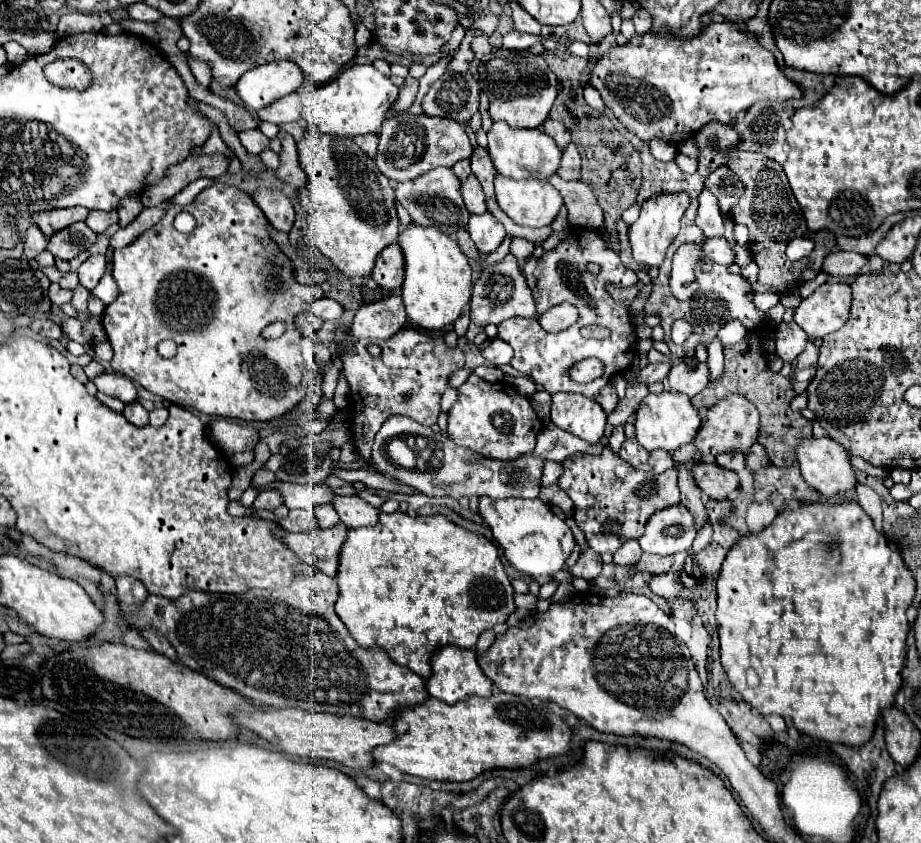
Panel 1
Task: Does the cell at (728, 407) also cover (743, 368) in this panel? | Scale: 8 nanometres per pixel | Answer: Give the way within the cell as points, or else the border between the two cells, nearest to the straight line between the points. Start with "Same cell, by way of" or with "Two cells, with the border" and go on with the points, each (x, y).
Two cells, with the border (704, 412), (706, 409), (711, 408), (715, 402), (727, 398), (727, 396), (744, 396), (759, 411), (760, 431), (758, 431), (756, 441)

